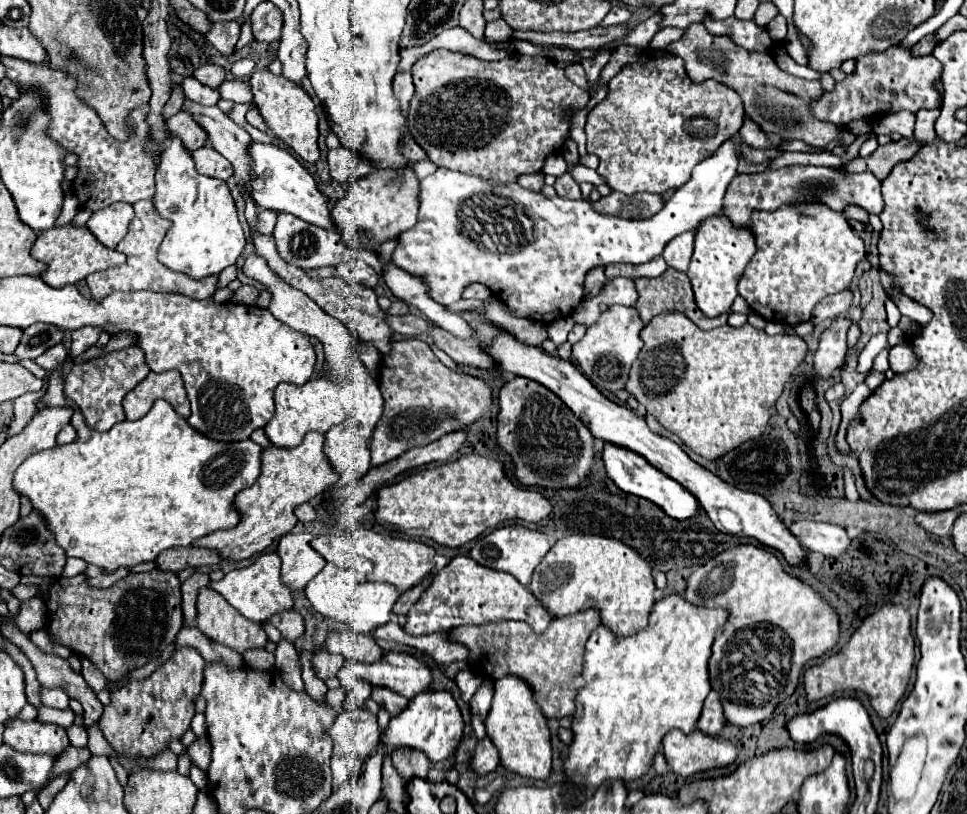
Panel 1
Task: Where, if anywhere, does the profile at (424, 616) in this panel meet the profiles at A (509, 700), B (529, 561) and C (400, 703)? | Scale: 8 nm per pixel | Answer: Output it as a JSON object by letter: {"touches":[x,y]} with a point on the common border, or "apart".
{"A":"apart","B":{"touches":[496,568]},"C":"apart"}

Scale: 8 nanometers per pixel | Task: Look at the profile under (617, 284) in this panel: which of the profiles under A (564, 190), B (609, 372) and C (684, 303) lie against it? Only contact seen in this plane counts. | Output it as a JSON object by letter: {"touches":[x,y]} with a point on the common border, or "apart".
{"A":"apart","B":{"touches":[621,304]},"C":{"touches":[636,291]}}

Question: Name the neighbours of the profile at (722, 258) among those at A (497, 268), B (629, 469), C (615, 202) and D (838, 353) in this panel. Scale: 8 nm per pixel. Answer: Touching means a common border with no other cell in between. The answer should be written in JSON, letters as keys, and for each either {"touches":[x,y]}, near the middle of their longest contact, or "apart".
{"A":{"touches":[706,218]},"B":"apart","C":"apart","D":"apart"}

